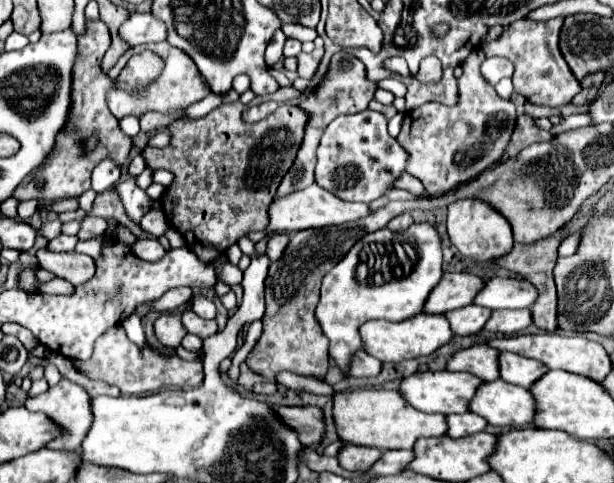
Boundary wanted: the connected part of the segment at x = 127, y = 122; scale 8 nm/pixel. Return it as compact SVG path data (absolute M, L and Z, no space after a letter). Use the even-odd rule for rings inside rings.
M125 116L119 120L119 126L121 130L127 134L127 136L137 136L139 134L139 118L137 116Z

